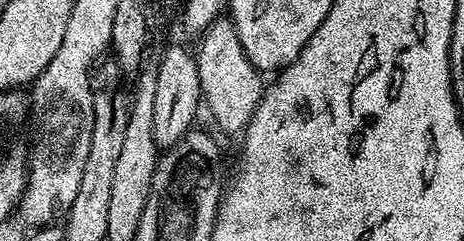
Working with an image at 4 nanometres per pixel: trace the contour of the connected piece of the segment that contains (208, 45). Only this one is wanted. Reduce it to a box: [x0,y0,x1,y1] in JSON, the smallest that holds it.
[195,17,266,132]

